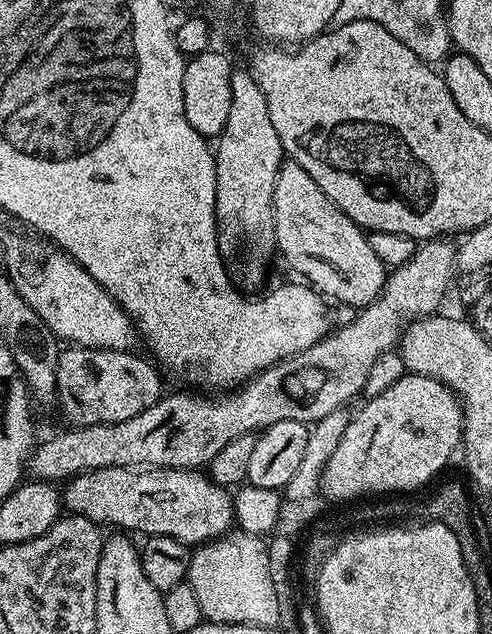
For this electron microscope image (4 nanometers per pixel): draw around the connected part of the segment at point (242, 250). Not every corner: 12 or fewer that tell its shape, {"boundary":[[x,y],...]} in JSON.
{"boundary":[[252,70],[215,139],[217,244],[264,281],[286,159]]}

